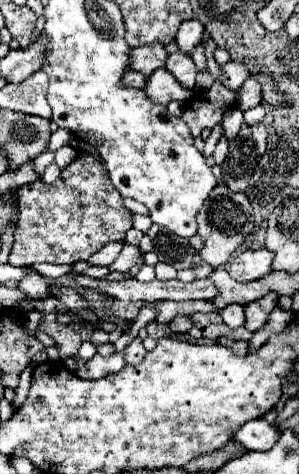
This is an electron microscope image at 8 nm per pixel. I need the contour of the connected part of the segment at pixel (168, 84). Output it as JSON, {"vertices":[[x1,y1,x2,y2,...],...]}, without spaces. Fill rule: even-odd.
{"vertices":[[164,67,156,69,146,83,146,95,160,105,168,105,170,101,188,101,192,97,192,89,182,87]]}

